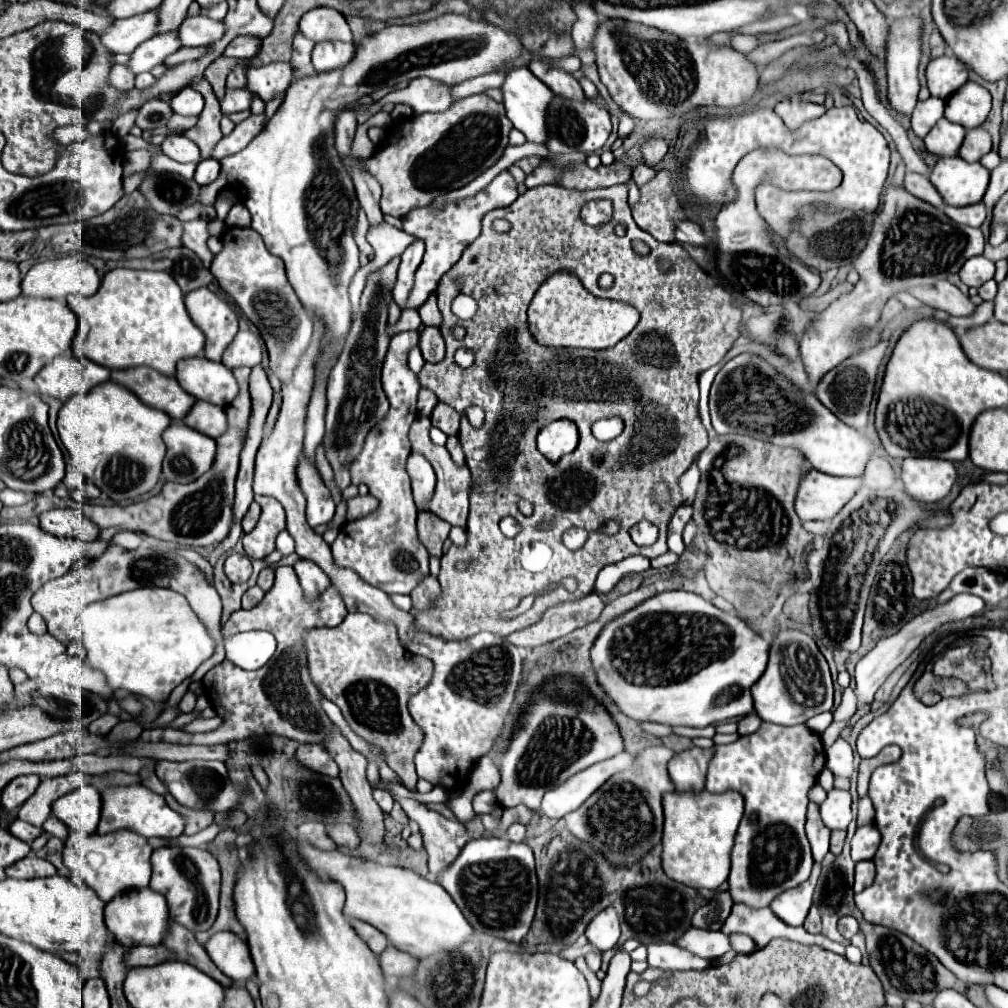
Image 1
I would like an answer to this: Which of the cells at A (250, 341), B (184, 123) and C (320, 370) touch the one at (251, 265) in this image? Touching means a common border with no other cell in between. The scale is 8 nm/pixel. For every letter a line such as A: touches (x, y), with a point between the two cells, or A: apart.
A: touches (260, 336)
B: apart
C: touches (285, 272)

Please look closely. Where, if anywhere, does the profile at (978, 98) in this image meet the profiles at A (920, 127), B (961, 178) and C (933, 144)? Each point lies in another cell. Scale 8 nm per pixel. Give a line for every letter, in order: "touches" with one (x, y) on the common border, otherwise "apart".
A: touches (944, 108)
B: apart
C: touches (956, 123)

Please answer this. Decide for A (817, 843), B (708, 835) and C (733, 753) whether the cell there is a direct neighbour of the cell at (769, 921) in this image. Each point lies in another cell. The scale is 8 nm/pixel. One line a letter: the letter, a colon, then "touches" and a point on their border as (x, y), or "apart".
A: apart
B: apart
C: touches (749, 905)

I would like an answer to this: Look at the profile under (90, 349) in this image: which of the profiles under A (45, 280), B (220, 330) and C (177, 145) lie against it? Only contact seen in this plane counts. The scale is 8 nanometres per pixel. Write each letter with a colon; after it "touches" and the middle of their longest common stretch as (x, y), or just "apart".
A: touches (93, 293)
B: touches (194, 324)
C: apart

